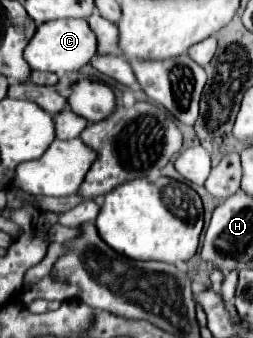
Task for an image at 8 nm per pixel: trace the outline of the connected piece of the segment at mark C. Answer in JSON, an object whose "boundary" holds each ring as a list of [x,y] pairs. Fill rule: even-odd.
{"boundary":[[[65,18],[65,20],[51,20],[37,28],[33,40],[25,48],[25,60],[33,70],[41,72],[75,72],[89,64],[93,54],[97,52],[97,36],[91,30],[89,22],[83,18]]]}

